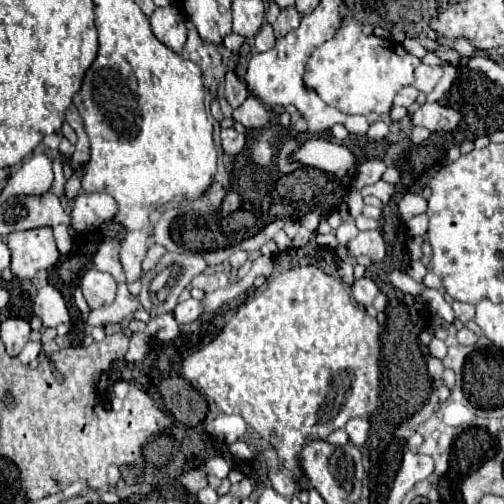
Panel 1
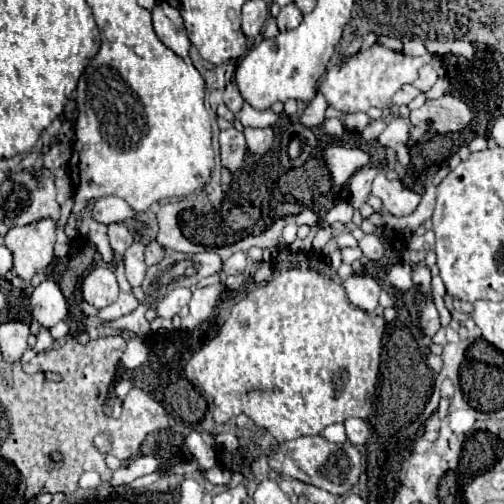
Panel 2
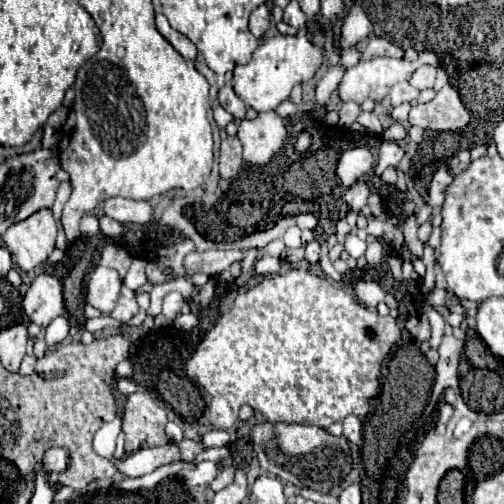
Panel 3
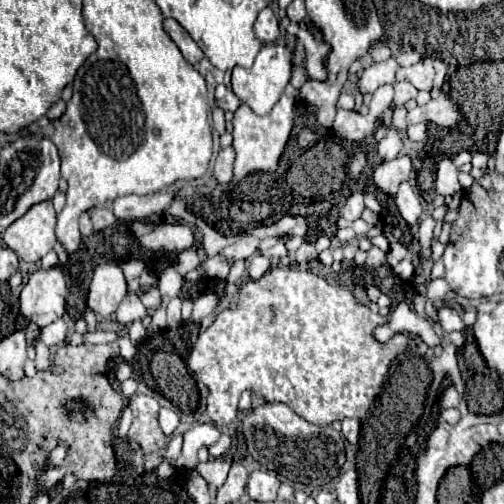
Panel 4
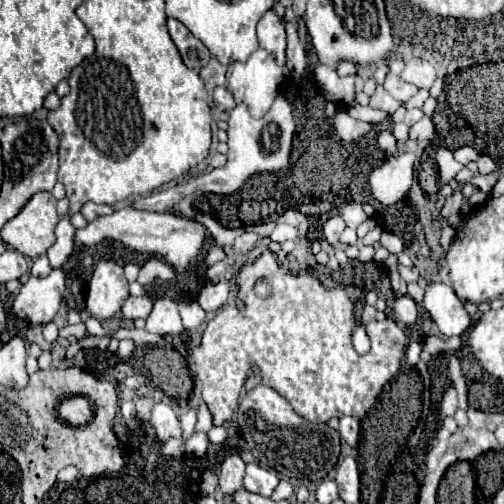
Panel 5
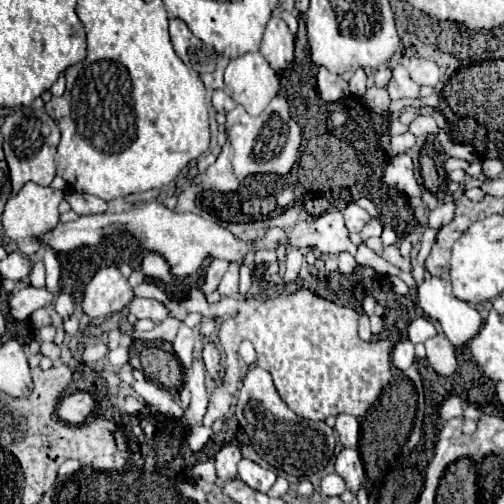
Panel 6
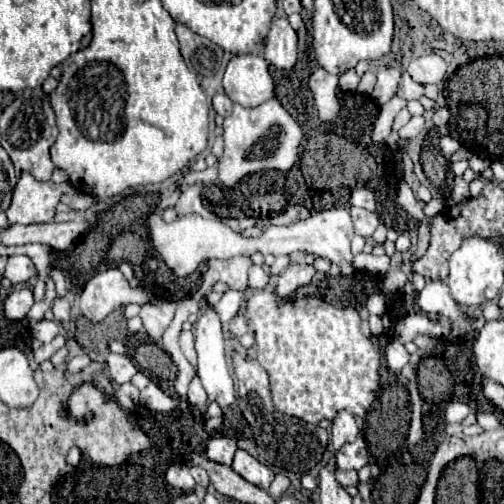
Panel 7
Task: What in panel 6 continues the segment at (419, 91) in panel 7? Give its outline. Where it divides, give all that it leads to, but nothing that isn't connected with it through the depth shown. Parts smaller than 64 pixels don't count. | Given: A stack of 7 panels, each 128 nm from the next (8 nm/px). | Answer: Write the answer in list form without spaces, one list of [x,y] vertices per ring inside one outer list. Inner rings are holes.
[[[394,68],[392,70],[392,77],[388,83],[387,90],[392,100],[416,98],[420,91],[417,84],[409,79],[409,75],[403,68]]]

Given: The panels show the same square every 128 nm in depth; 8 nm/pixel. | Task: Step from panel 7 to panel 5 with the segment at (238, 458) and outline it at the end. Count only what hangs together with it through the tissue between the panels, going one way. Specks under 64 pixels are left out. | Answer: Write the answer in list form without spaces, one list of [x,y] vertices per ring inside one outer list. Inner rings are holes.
[[[246,464],[244,488],[248,492],[256,492],[256,494],[262,494],[262,496],[272,496],[276,486],[278,486],[278,474],[275,470],[258,466],[258,464]]]

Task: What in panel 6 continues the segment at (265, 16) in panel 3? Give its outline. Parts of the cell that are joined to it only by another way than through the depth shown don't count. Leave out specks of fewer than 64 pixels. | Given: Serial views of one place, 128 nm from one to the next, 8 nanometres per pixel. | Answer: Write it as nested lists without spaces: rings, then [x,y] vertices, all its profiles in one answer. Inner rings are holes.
[[[274,14],[266,26],[260,52],[276,72],[288,70],[294,62],[294,36],[278,14]]]

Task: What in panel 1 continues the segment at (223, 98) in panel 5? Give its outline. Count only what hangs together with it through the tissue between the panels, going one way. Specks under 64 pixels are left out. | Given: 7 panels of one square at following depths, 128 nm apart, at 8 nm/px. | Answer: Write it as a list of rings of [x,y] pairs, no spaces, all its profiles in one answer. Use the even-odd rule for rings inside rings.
[[[228,72],[226,74],[226,100],[228,100],[228,104],[232,108],[238,108],[246,98],[248,98],[246,84],[240,82],[234,72]]]

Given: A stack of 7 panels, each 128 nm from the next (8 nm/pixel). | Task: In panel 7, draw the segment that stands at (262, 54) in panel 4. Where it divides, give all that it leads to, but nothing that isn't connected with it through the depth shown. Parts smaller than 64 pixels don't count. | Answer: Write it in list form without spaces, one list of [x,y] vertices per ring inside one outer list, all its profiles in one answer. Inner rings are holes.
[[[260,54],[234,56],[224,74],[226,96],[246,108],[274,98],[274,82],[268,72],[268,62]]]

